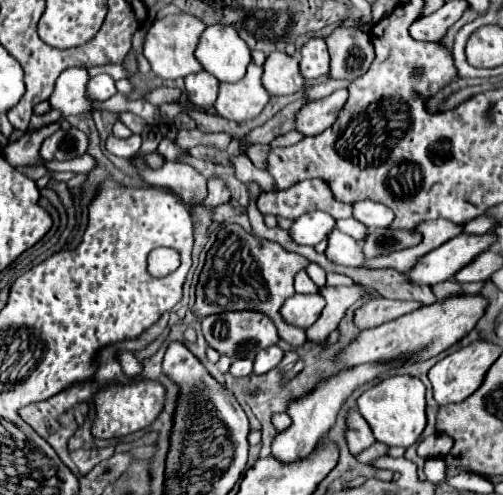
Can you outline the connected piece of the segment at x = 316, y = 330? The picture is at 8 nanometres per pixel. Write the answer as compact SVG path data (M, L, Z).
M358 285L352 287L320 287L320 295L326 299L326 307L320 315L320 319L306 329L308 343L322 343L332 331L338 329L340 319L344 317L346 309L362 295L364 291Z

